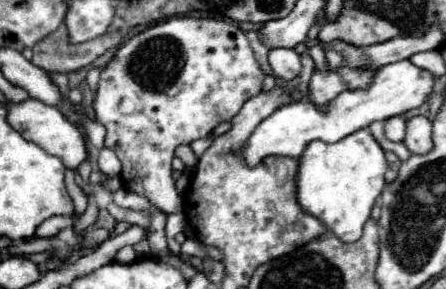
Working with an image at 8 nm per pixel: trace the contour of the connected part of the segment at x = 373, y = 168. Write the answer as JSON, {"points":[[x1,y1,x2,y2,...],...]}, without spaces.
{"points":[[359,129,337,143,313,141,299,157,297,199,303,211,325,223,341,241,353,243,361,237,365,221,371,217,371,207,385,187,387,159,381,145,369,133]]}

